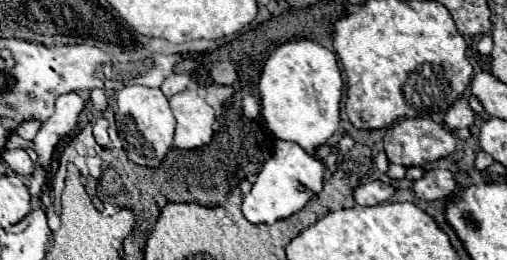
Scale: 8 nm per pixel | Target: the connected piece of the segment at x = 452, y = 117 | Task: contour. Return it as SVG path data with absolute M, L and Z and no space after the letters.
M460 98L460 100L456 100L456 102L452 104L452 108L448 110L448 114L446 114L446 118L444 118L444 126L446 126L448 130L468 128L468 126L472 126L474 118L476 118L476 114L474 114L474 110L470 108L468 100Z

